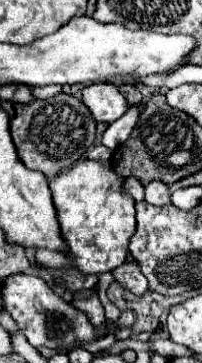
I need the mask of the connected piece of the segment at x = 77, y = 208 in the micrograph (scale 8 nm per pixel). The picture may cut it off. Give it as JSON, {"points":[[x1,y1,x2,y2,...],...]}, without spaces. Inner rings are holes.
{"points":[[84,160,74,168,58,174,50,182,56,218,60,234,68,246,68,252,52,252,46,248,36,250,36,264,42,268,76,268,82,274,110,272,126,262,128,242,136,230,134,198,120,192,120,176,114,174,112,166,102,166,92,160]]}

